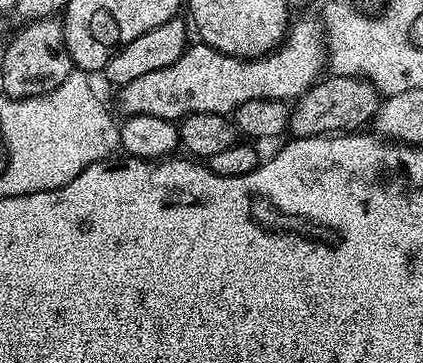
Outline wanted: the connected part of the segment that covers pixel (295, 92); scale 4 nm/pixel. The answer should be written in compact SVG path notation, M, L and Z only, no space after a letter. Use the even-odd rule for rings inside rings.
M294 17L284 42L277 49L262 54L260 58L236 58L204 44L190 45L183 52L183 56L175 60L175 64L167 68L159 68L159 72L147 72L147 76L139 76L131 80L131 84L120 87L116 91L117 106L125 116L138 114L139 116L159 116L170 120L180 120L195 112L215 112L229 116L234 110L247 104L247 100L266 98L283 103L296 100L320 82L326 70L327 35L324 25L318 19L316 22L313 18Z

